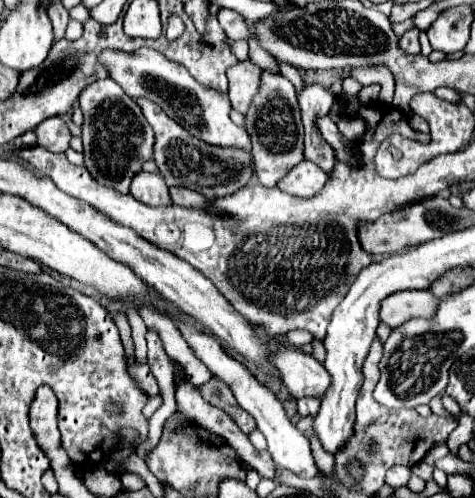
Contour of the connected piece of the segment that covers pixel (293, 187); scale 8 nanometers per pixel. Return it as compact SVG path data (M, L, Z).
M303 161L279 181L279 189L295 197L313 197L321 191L325 183L327 175L315 163Z

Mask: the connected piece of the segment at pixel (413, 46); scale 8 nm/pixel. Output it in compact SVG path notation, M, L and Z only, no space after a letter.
M409 29L399 39L399 45L405 53L421 53L419 47L419 29Z

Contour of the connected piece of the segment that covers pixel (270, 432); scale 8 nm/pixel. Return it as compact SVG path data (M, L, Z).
M177 321L177 327L179 331L183 333L183 337L187 339L187 343L191 345L191 349L195 351L195 355L211 369L211 373L219 379L223 379L235 393L235 399L237 403L247 409L255 421L257 421L257 429L265 435L267 439L267 451L271 453L275 465L283 467L283 469L289 469L291 473L295 473L297 477L301 479L315 479L319 477L319 471L317 471L317 465L315 465L315 459L311 455L311 447L309 447L309 441L303 437L303 433L287 419L285 411L283 411L283 405L279 401L279 397L269 391L267 387L263 387L241 363L237 363L235 359L231 359L219 345L219 341L215 341L213 337L205 335L205 333L199 333L193 325L187 325L187 323L181 323Z

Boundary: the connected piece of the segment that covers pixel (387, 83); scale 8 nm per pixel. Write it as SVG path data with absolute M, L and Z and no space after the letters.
M383 67L355 69L355 71L351 71L351 77L355 77L361 85L381 83L381 103L383 105L391 105L395 83L393 83L393 75L389 73L389 69L383 69Z

